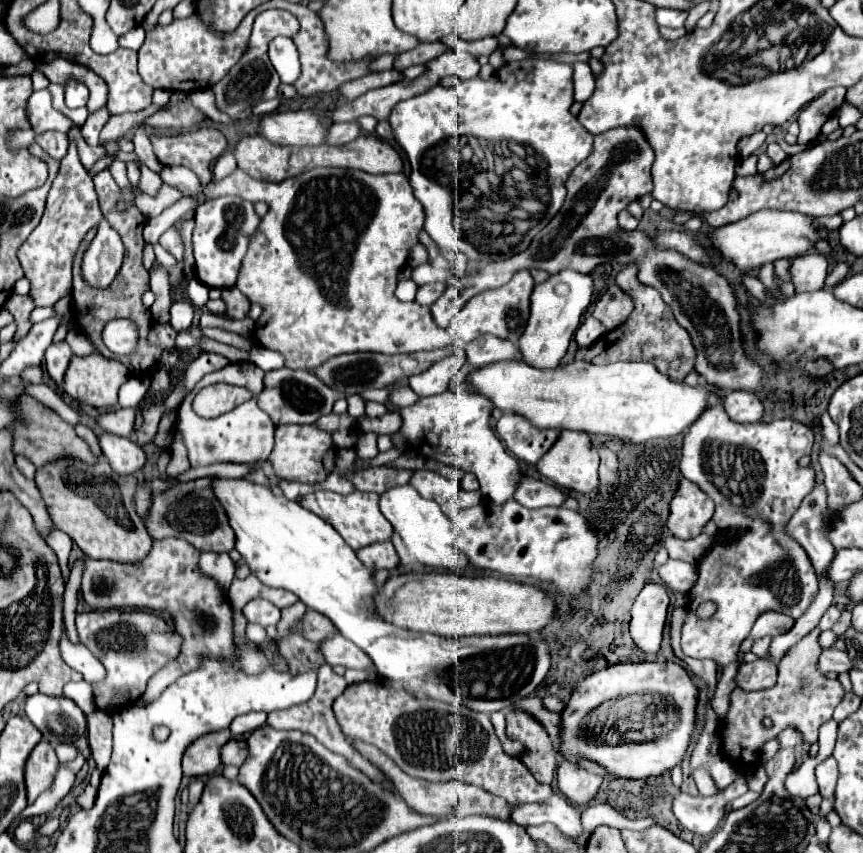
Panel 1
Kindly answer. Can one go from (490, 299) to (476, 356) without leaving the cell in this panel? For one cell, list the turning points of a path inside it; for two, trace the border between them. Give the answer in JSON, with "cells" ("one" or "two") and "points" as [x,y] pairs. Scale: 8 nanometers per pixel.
{"cells":"two","points":[[464,346],[466,346],[469,342],[476,340],[479,336],[487,334],[493,335],[497,338],[501,338],[501,340],[511,341],[517,344]]}

